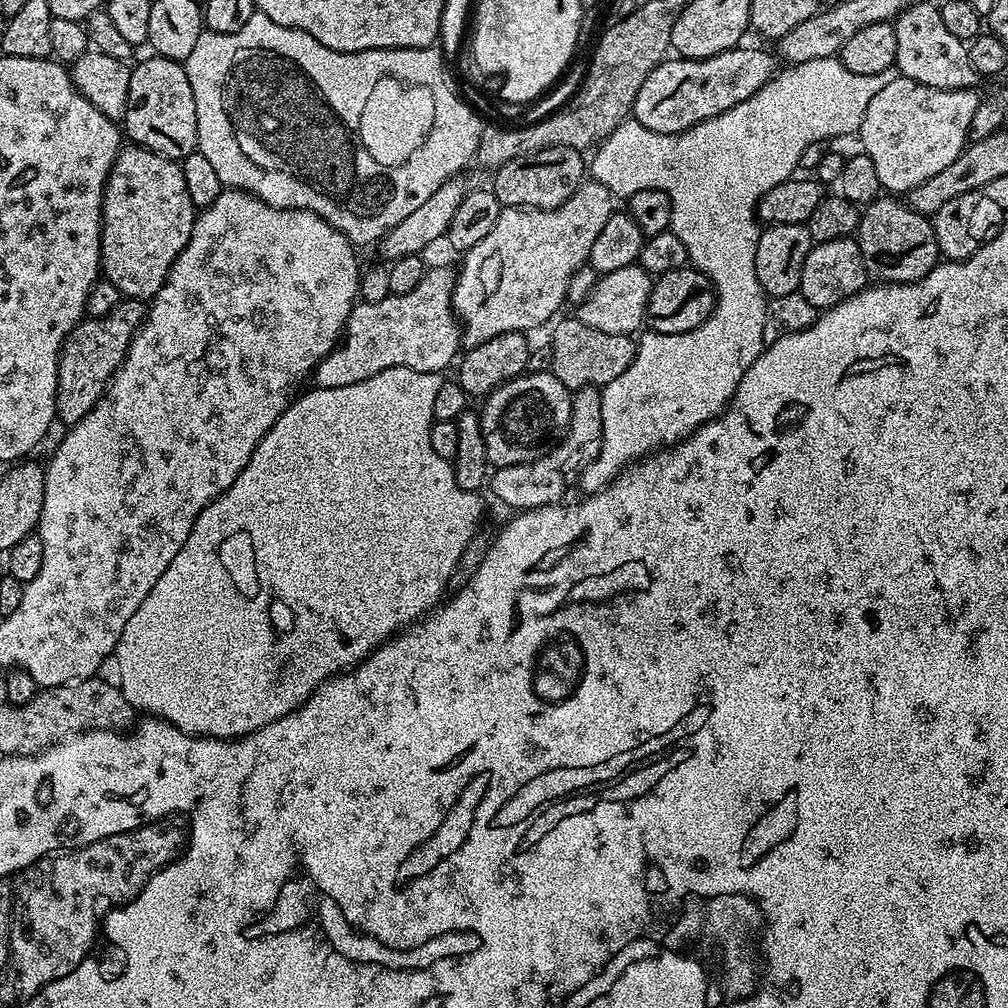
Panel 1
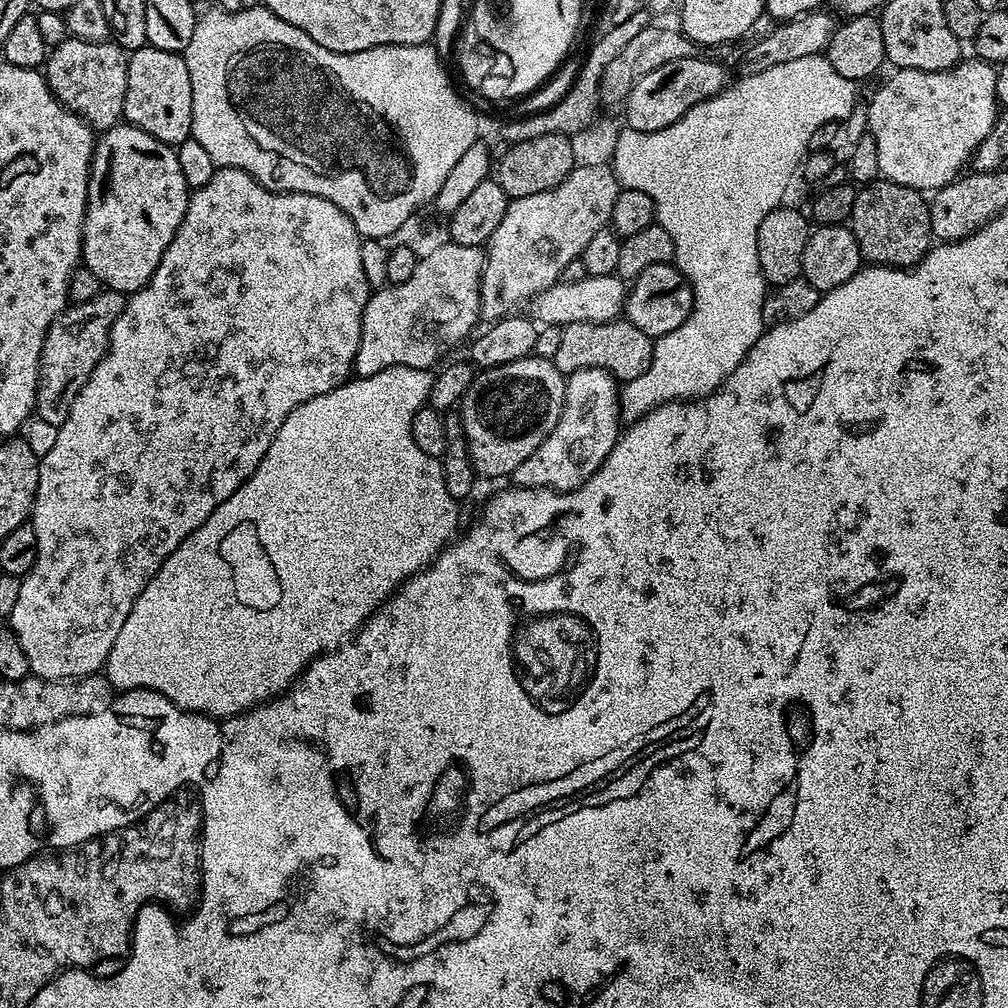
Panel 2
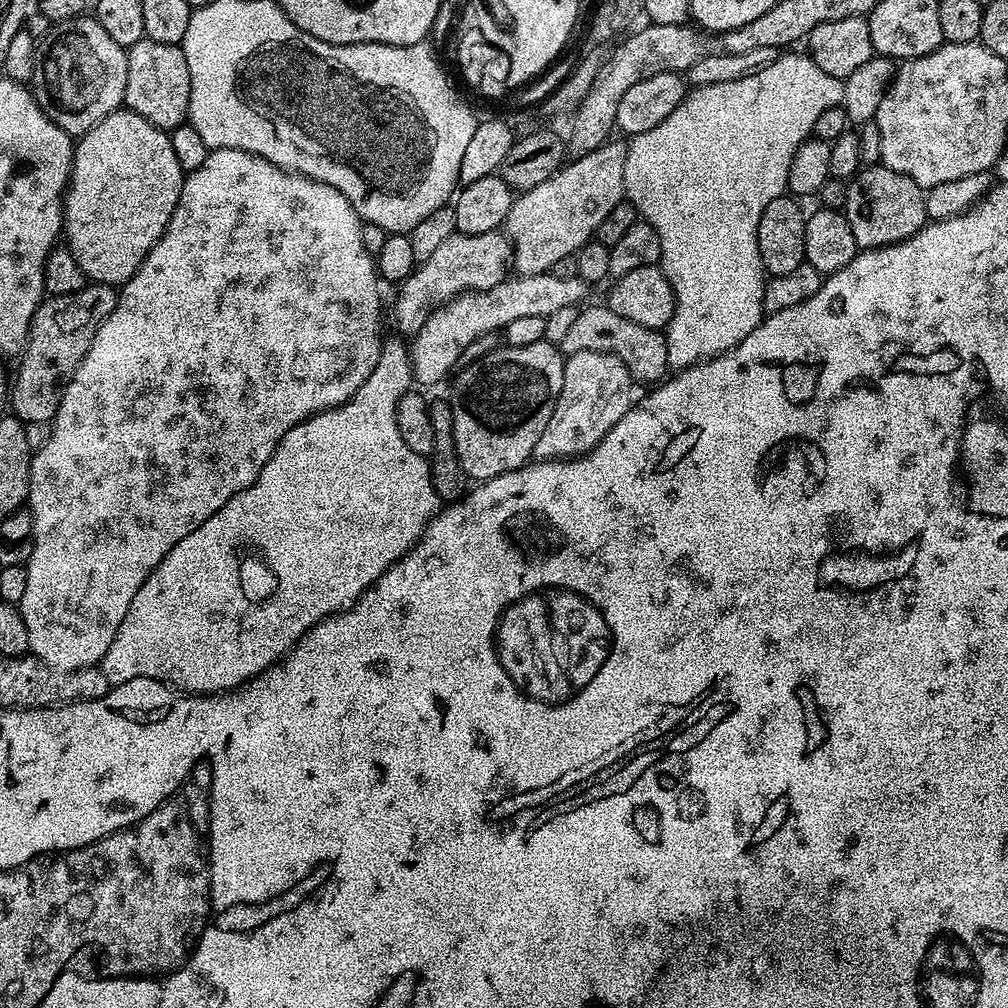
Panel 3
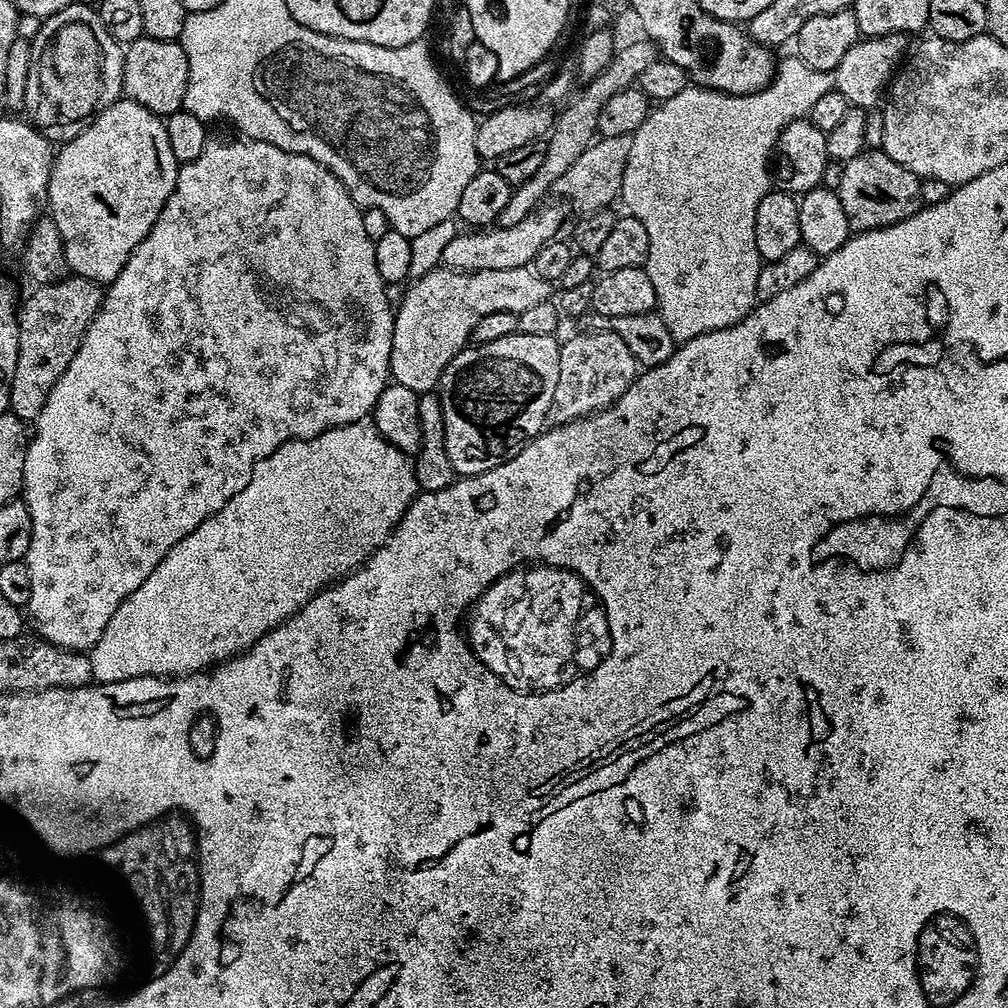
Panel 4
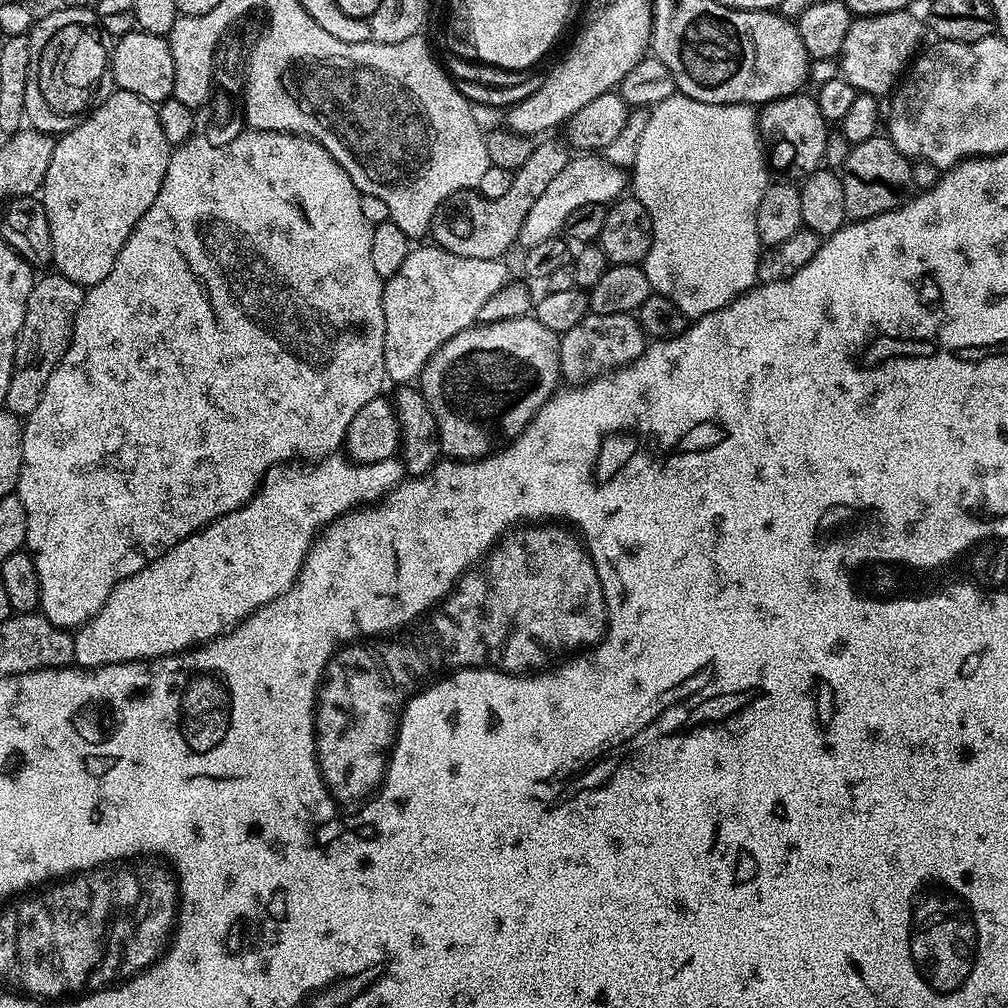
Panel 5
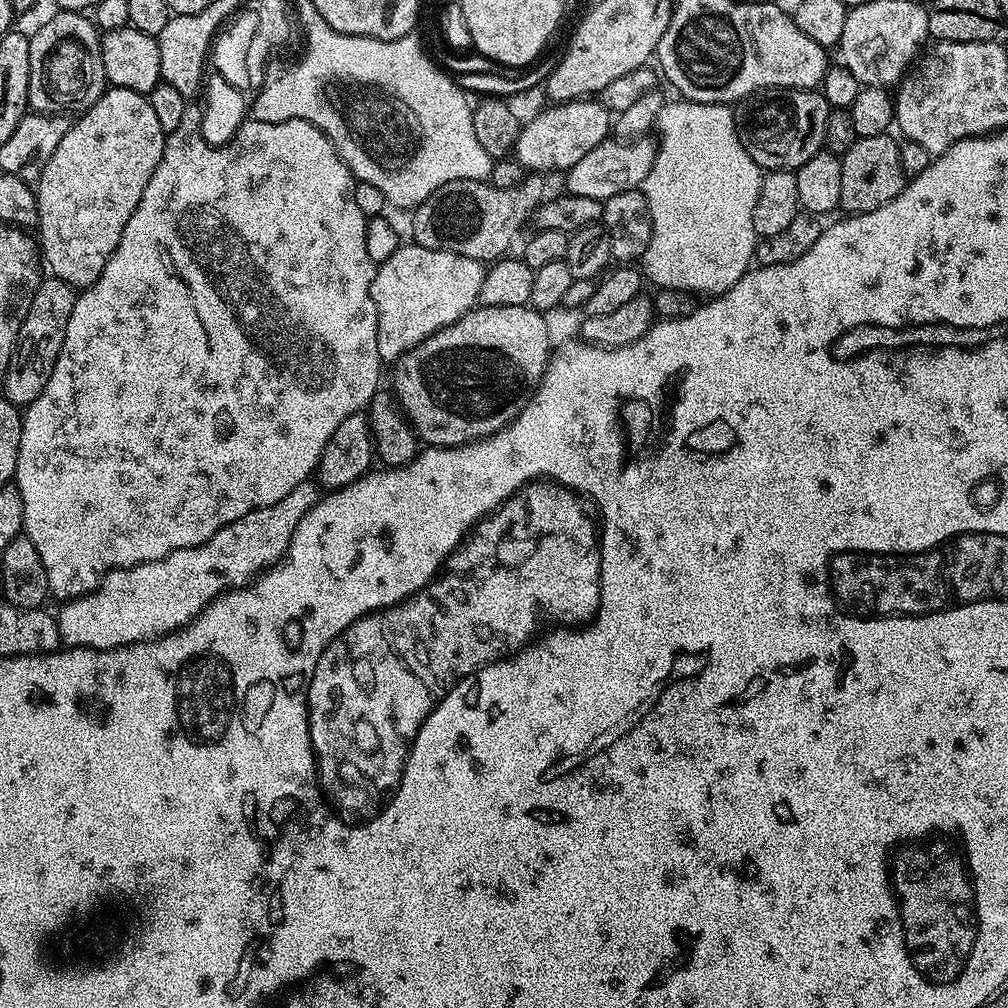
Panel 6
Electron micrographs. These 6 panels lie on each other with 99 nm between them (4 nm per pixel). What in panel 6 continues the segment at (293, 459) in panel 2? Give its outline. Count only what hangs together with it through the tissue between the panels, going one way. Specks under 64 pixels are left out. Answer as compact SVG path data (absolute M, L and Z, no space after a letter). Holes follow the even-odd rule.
M305 482L286 494L282 502L274 502L274 506L259 508L238 518L238 522L218 530L214 538L198 546L174 550L166 554L166 558L152 560L149 564L115 568L101 579L99 588L59 605L60 612L55 613L55 618L61 645L65 648L121 648L127 644L141 644L144 640L159 640L162 636L185 628L210 601L220 597L220 593L251 584L264 569L276 564L288 549L298 522L315 506L317 499L317 485Z

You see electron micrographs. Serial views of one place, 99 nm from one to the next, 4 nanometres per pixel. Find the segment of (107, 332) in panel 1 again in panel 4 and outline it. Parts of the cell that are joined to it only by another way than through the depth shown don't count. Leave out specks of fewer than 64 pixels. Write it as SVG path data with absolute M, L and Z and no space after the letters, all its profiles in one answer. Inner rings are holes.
M69 275L67 278L53 284L41 284L31 289L28 297L23 297L18 308L20 322L20 337L18 338L18 362L14 366L14 378L10 386L8 407L19 420L35 421L36 415L42 410L54 382L62 378L66 366L70 366L70 358L78 350L90 322L96 317L100 304L104 301L105 289L101 285L81 276Z

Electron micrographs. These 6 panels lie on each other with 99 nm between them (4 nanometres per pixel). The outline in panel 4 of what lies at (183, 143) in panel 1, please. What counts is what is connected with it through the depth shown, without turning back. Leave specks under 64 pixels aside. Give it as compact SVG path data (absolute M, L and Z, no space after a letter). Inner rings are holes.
M143 35L124 48L123 95L146 106L146 110L154 115L167 118L170 114L181 111L187 81L186 54L177 41L155 40Z

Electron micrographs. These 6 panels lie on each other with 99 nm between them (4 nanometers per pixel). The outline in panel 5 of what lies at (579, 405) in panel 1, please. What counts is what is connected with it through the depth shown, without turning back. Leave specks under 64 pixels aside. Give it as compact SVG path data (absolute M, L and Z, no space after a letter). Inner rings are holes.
M632 314L586 315L576 326L560 336L560 374L569 385L579 386L590 380L603 378L626 364L632 364L640 357L646 347L646 337L640 329L639 319Z

